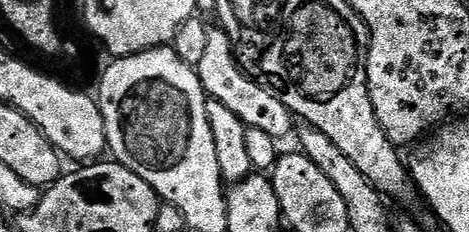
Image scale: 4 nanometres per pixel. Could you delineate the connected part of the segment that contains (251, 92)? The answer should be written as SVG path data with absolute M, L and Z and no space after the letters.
M214 26L207 31L207 36L204 58L196 66L202 89L206 91L207 97L216 102L224 102L224 106L228 106L228 110L232 110L236 118L243 120L247 128L264 130L264 134L275 138L288 135L290 127L296 124L295 117L286 109L284 102L280 102L280 98L264 90L238 67L226 31L220 26Z

